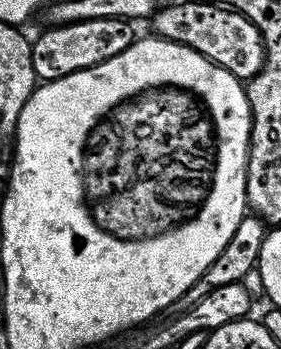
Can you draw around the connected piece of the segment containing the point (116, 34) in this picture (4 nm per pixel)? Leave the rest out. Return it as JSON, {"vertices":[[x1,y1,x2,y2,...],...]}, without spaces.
{"vertices":[[121,17,84,19,67,25,51,25,43,28,41,30,43,33,38,38,35,36,32,41,35,78,43,82,55,81,112,59,132,40,132,34,126,28,128,28,127,22]]}

